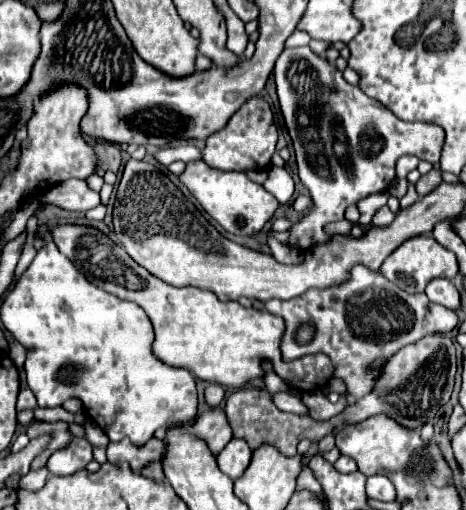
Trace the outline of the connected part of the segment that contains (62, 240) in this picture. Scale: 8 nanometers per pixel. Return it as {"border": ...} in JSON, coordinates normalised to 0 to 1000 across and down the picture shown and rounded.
{"border":[[[120,443],[112,447],[112,467],[124,490],[155,510],[197,557],[309,604],[330,635],[330,690],[343,706],[382,722],[403,722],[429,745],[489,761],[519,761],[545,741],[567,741],[567,706],[579,706],[584,725],[639,769],[687,765],[712,741],[717,714],[700,694],[665,694],[609,710],[601,690],[601,667],[614,647],[609,624],[579,616],[575,608],[524,604],[498,588],[476,592],[459,573],[433,565],[361,561],[296,522],[258,478],[245,478],[227,459],[197,443]]]}

